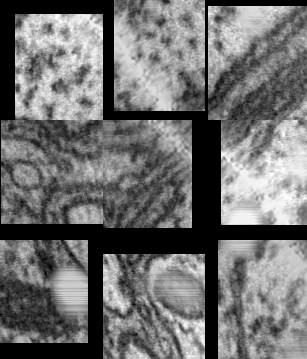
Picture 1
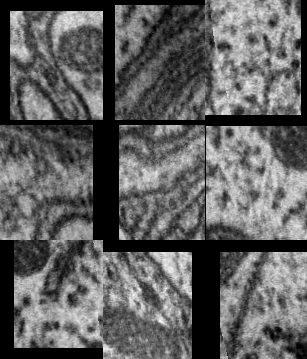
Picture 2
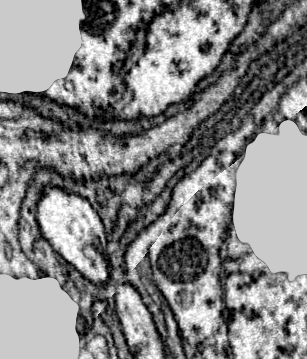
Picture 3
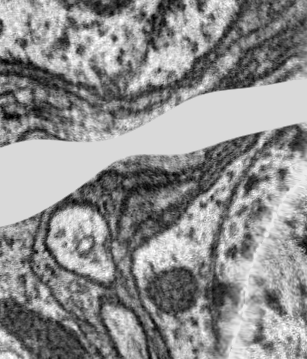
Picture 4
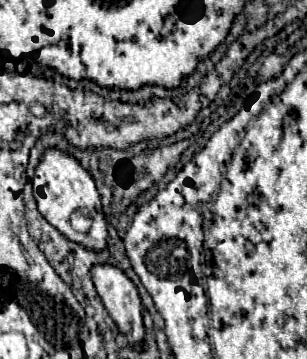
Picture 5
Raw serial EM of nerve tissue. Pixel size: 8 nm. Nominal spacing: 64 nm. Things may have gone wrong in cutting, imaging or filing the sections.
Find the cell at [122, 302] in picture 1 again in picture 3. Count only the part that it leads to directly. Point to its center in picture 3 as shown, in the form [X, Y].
[68, 220]

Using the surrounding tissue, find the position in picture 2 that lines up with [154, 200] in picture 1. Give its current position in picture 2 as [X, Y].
[188, 223]

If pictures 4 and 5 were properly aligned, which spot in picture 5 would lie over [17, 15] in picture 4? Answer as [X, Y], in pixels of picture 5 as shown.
[24, 19]

